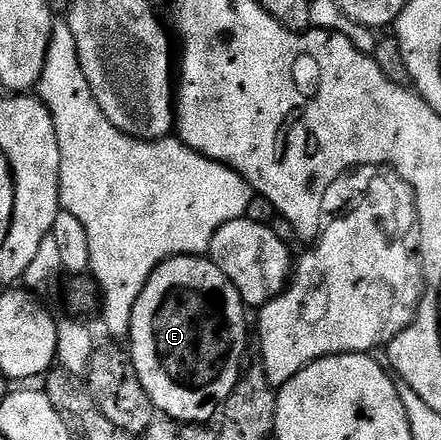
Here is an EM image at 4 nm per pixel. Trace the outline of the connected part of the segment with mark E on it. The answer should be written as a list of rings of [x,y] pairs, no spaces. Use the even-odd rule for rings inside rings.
[[[178,254],[175,258],[166,258],[152,272],[149,280],[145,284],[145,288],[141,292],[141,296],[137,296],[137,304],[133,308],[129,353],[131,355],[131,362],[135,365],[137,376],[160,415],[177,422],[206,424],[219,413],[219,405],[231,395],[233,388],[239,382],[241,373],[238,365],[241,361],[242,354],[249,350],[249,341],[247,342],[247,314],[249,314],[248,307],[243,305],[237,288],[233,288],[229,276],[225,276],[225,272],[221,272],[221,268],[217,268],[217,264],[213,264],[210,257],[197,254]]]

